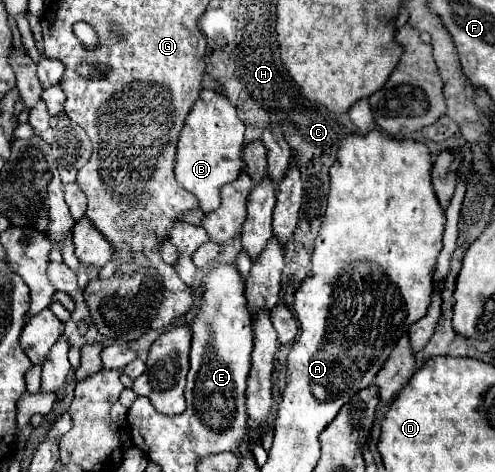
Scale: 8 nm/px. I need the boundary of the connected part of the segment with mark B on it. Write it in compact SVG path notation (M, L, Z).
M202 89L178 137L174 175L186 191L196 195L204 213L216 211L220 207L220 189L240 175L242 147L244 123L236 115L236 105L214 89Z

